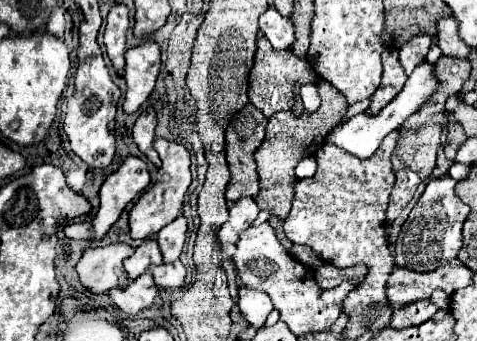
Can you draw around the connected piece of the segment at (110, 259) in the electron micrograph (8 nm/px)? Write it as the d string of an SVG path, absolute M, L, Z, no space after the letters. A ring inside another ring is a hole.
M124 243L86 249L80 263L76 265L80 283L90 293L106 293L114 287L122 287L120 277L126 273L122 261L132 253L134 249Z

